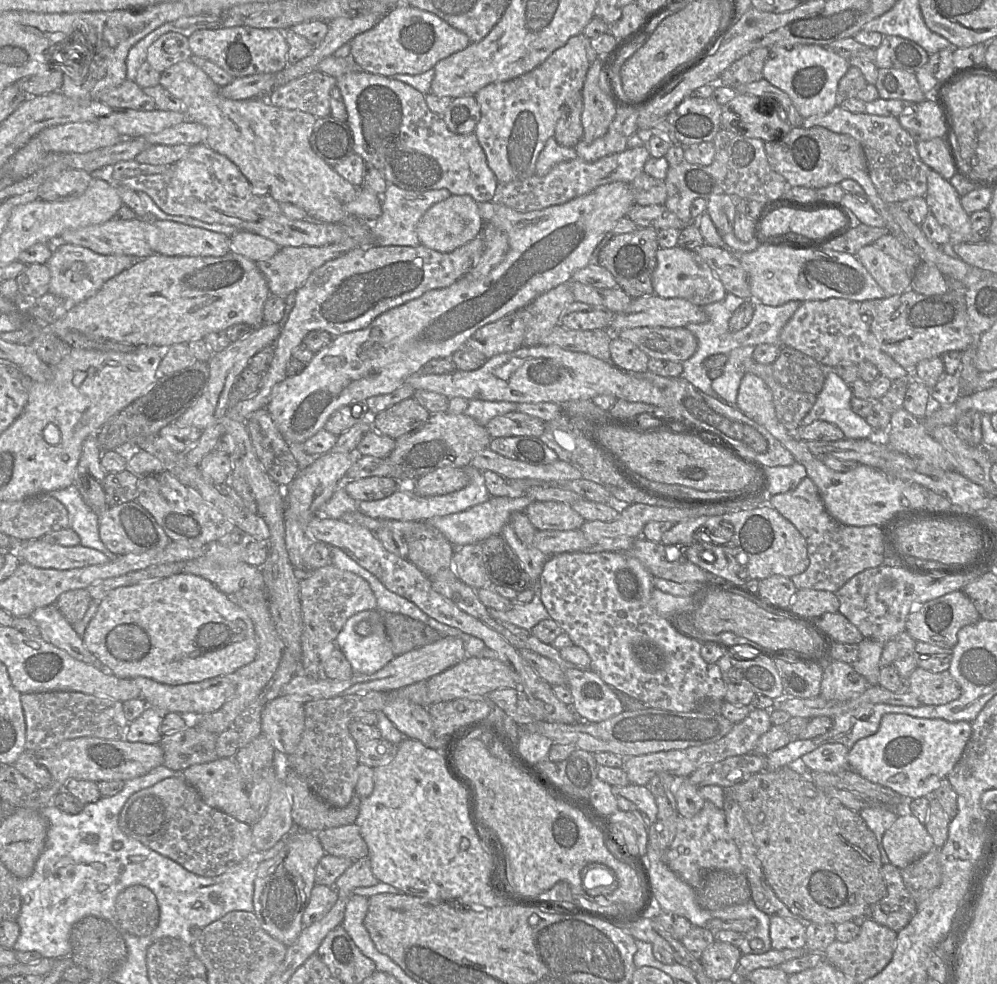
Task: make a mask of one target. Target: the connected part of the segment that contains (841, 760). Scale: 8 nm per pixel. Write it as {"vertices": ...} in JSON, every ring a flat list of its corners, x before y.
{"vertices":[[827,743,803,755,799,765,804,771,836,773,850,768,847,760,848,753,849,749,842,743]]}

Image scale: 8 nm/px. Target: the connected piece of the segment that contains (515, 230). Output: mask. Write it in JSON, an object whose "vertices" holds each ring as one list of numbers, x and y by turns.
{"vertices":[[624,182,604,184,564,204,530,212,519,212,499,202,478,203,482,220,507,233,509,250,505,258,483,278,462,277,447,288,430,290,417,299,388,310,364,329,334,337,329,345,314,354,300,374,286,377,274,387,267,410,277,429,287,443,305,443,324,428,328,418,339,408,366,401,372,396,389,394,408,377,419,374,431,359,451,358,483,326,522,310,540,295,560,284,569,283,576,270,591,263,595,248,614,224,627,216,633,205,631,186]]}

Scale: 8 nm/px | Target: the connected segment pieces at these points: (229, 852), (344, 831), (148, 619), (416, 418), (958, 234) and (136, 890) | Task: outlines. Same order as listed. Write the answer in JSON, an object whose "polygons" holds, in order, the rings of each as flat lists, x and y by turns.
{"polygons":[[[182,776,166,778,155,785,132,794,119,817,121,831,155,852,177,862,186,870,204,877,215,877,245,859,253,850,251,826,208,806,198,791]],[[356,823,315,832,326,854,357,861,369,855,366,842]],[[183,572,112,590,100,601,82,640,113,675,147,677,166,685,233,674,258,653,249,615,211,581]],[[414,397,405,399,372,415,373,429,395,440,428,421,431,413]],[[930,169,927,175,927,191,924,198,930,213,950,231,950,242,969,243,970,216,961,205,956,189,939,173]],[[142,885,129,886,120,892,115,910,120,928,137,937,150,935,160,919,156,896]]]}

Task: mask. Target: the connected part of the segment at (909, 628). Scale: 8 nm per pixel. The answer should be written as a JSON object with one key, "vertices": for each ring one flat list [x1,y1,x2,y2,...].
{"vertices":[[954,591,924,604,913,603,912,611,906,619,905,631,917,642,952,649,957,643,958,631,980,619,981,616,970,598,963,591]]}

